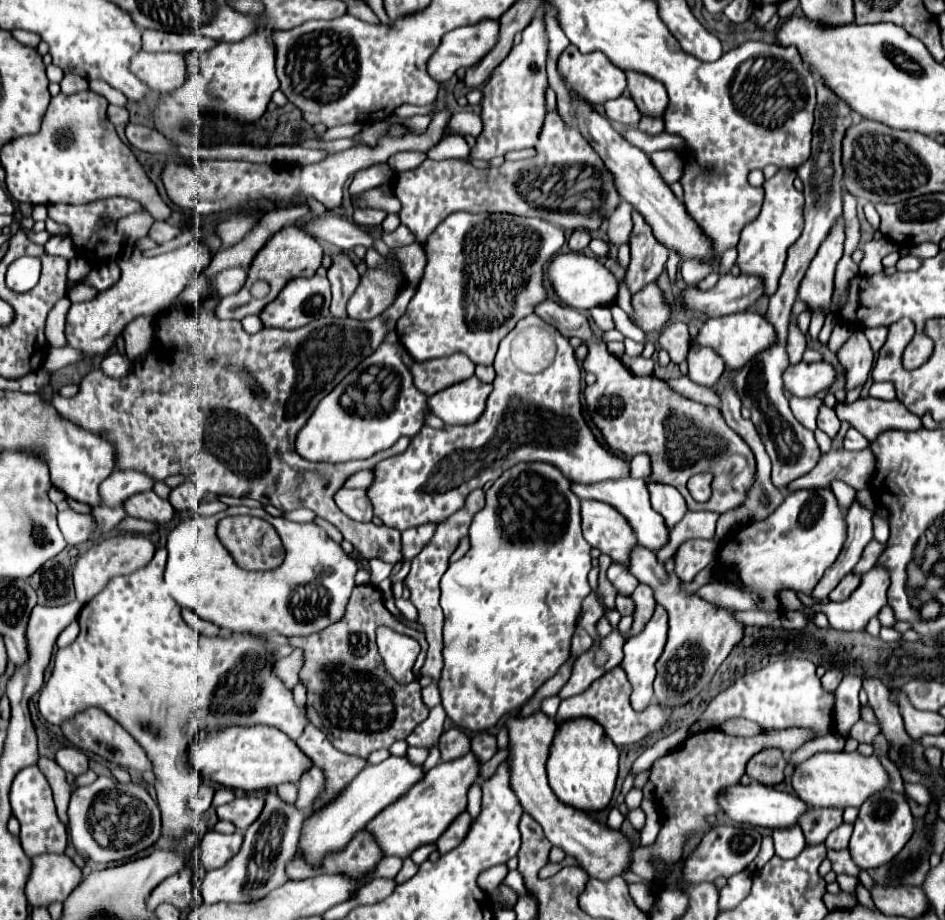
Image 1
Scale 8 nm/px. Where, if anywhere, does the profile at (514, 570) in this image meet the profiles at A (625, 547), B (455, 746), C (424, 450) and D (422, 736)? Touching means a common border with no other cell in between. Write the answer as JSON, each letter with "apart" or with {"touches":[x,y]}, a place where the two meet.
{"A":{"touches":[581,525]},"B":{"touches":[461,729]},"C":{"touches":[536,461]},"D":{"touches":[444,711]}}

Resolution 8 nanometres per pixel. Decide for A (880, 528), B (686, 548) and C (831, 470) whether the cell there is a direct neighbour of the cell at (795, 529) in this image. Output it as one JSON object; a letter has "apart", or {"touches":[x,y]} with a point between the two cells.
{"A":"apart","B":{"touches":[717,551]},"C":{"touches":[810,488]}}

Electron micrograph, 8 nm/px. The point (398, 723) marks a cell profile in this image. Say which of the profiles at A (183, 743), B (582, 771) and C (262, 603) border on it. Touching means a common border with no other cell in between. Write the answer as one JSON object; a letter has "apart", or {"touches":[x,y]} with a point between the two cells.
{"A":{"touches":[308,713]},"B":"apart","C":{"touches":[327,625]}}

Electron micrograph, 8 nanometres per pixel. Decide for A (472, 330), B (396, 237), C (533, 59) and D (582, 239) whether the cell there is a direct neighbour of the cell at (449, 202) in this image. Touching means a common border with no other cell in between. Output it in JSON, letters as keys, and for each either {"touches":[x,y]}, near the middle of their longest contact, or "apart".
{"A":{"touches":[494,212]},"B":{"touches":[411,230]},"C":{"touches":[541,127]},"D":{"touches":[581,229]}}

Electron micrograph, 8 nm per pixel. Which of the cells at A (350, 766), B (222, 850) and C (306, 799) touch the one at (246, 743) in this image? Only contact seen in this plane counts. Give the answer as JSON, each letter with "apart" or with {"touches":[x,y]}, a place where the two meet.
{"A":{"touches":[304,752]},"B":"apart","C":{"touches":[304,773]}}

